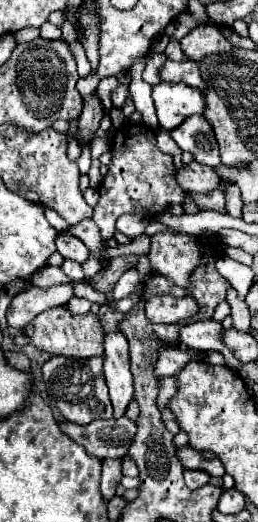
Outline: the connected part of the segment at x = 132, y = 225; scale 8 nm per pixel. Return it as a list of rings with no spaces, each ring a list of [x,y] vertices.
[[[123,214],[119,220],[117,220],[117,230],[121,230],[125,236],[129,238],[137,238],[145,232],[149,220],[139,216],[139,214]]]

